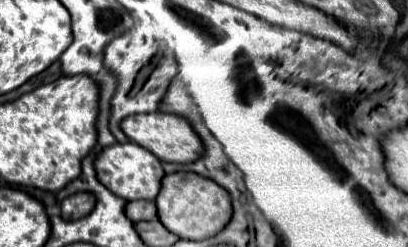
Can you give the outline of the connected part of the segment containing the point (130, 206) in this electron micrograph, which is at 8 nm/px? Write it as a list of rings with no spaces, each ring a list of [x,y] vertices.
[[[129,201],[129,203],[127,203],[127,217],[129,217],[133,223],[155,219],[155,217],[157,217],[155,201]]]

